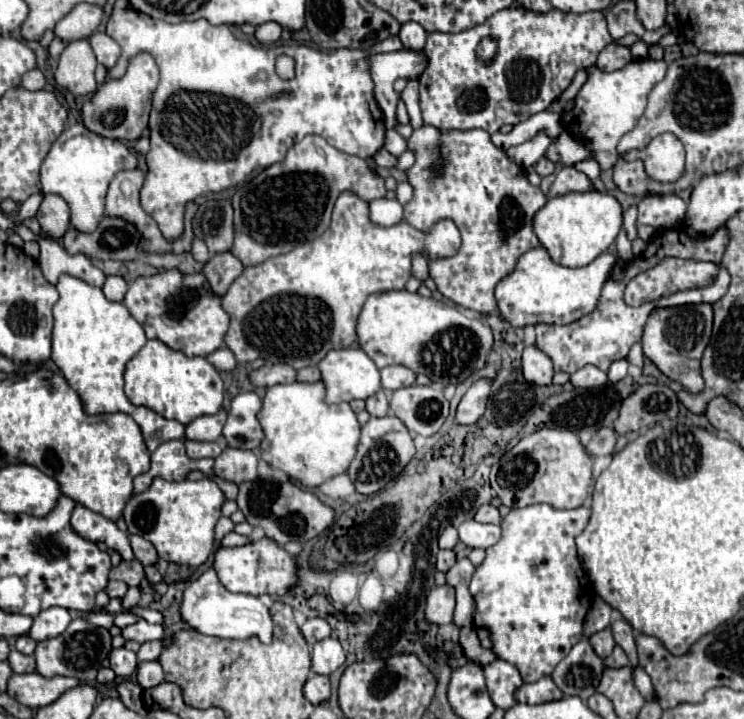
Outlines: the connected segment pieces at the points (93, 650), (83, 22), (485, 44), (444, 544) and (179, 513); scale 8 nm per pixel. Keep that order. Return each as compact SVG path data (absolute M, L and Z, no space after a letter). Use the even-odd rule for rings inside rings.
M73 619L65 633L37 643L37 649L35 649L37 673L43 677L55 677L55 675L79 677L85 683L93 683L97 669L103 667L103 663L107 665L109 653L111 653L111 635L107 629L93 627L85 619ZM69 637L71 637L71 643L69 643Z
M79 3L69 15L59 21L59 31L55 27L55 37L63 43L89 39L89 35L99 27L103 19L103 9L89 3Z
M483 39L477 47L477 55L483 61L491 61L493 55L495 55L495 41L493 39Z
M447 527L447 529L441 533L441 537L439 537L439 547L441 547L441 549L453 549L457 541L459 541L457 529L455 529L455 527Z
M157 477L147 491L133 495L127 501L123 517L127 523L127 533L141 535L143 539L151 541L161 559L177 565L199 567L209 559L213 551L213 529L221 517L223 501L225 495L213 479L185 479L179 483L169 483Z

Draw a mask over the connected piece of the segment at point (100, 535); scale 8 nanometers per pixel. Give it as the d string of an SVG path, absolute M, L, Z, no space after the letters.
M77 505L73 515L71 515L71 525L81 537L85 537L93 543L103 541L109 549L115 549L125 561L133 561L129 535L125 531L121 531L115 525L115 521L105 519L103 515L93 513L93 511Z

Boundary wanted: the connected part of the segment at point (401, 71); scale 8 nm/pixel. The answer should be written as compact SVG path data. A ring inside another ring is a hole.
M395 51L395 53L381 53L373 55L369 59L369 73L373 79L373 91L377 105L381 107L385 115L385 125L391 129L397 125L395 121L395 107L399 101L399 95L393 91L395 79L415 79L419 77L427 65L427 59L423 53L417 51Z

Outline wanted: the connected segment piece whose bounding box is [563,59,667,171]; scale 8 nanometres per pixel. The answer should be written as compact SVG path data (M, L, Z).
M633 59L623 69L611 73L601 71L597 65L585 67L585 71L587 71L587 81L579 89L573 109L563 113L565 117L569 117L565 119L565 125L573 137L581 139L583 143L589 143L589 151L593 151L593 159L599 163L601 171L607 171L619 159L617 153L619 139L625 133L629 133L641 119L647 107L647 97L655 87L655 83L659 83L665 77L667 65L665 61Z

